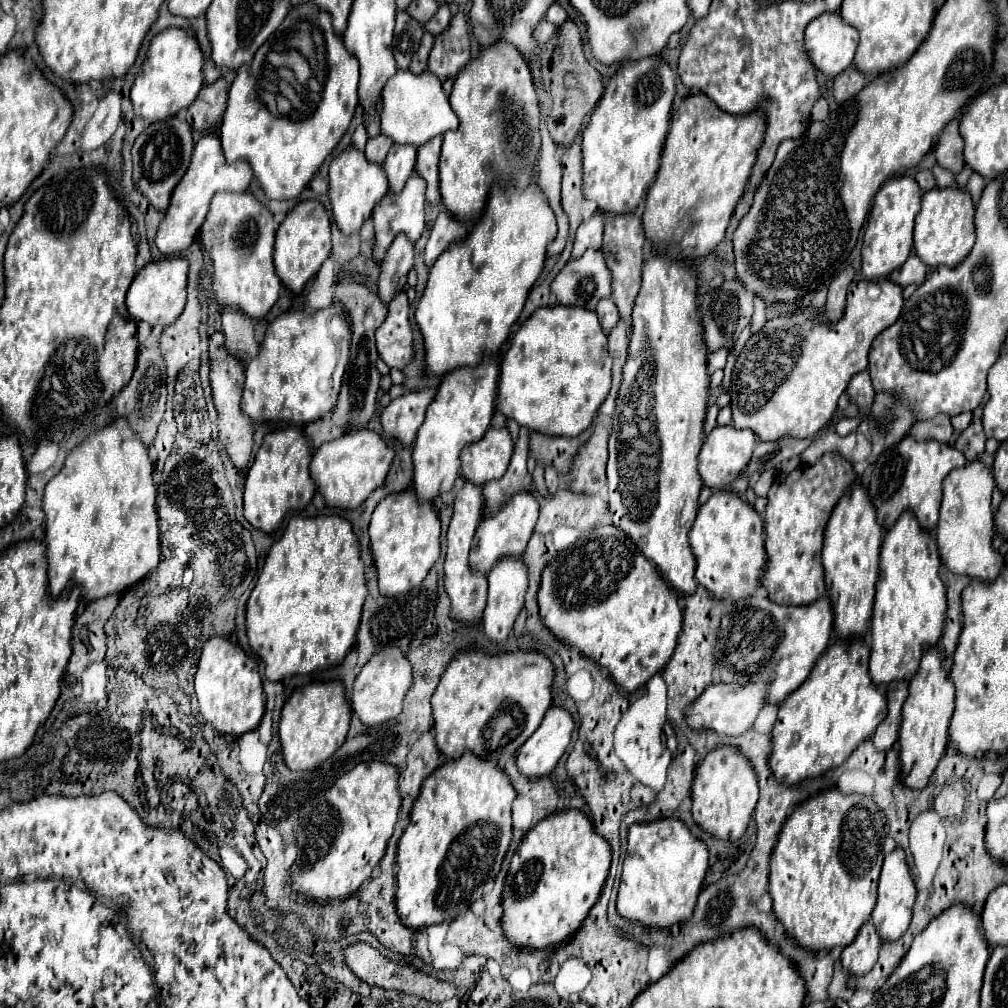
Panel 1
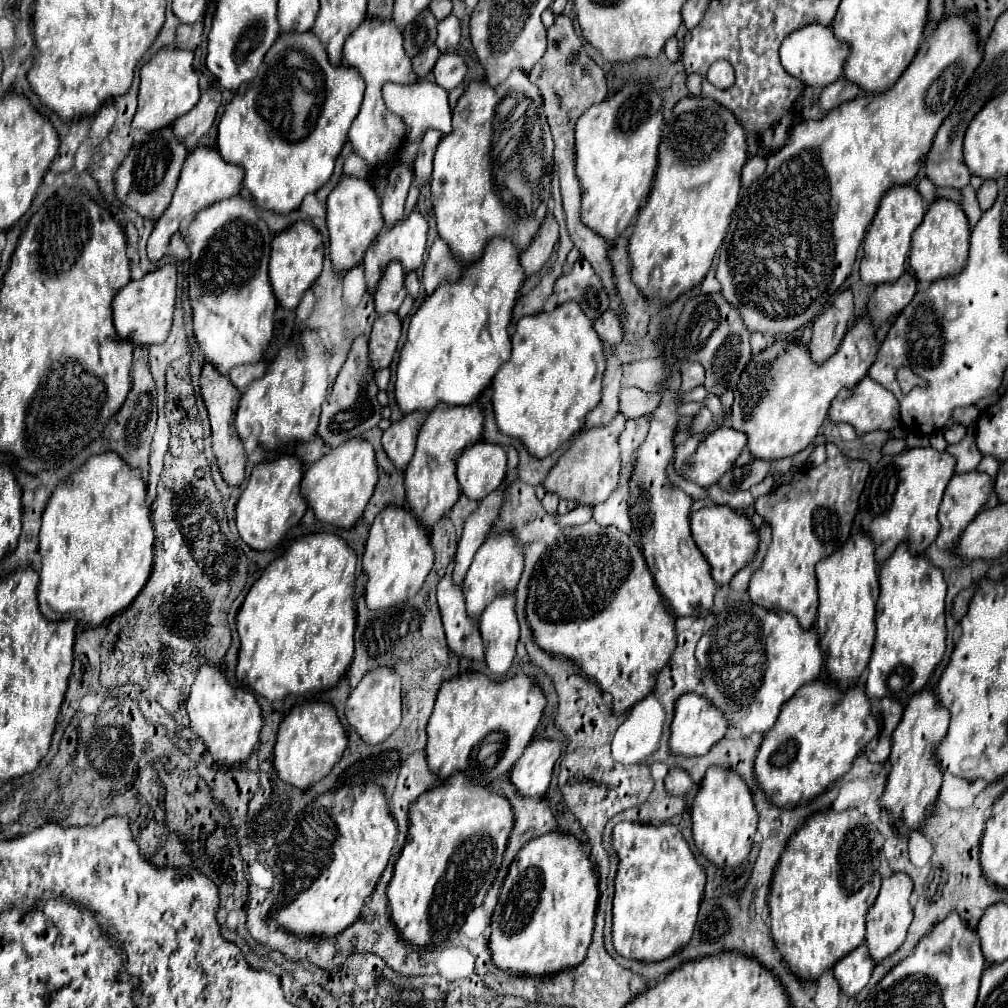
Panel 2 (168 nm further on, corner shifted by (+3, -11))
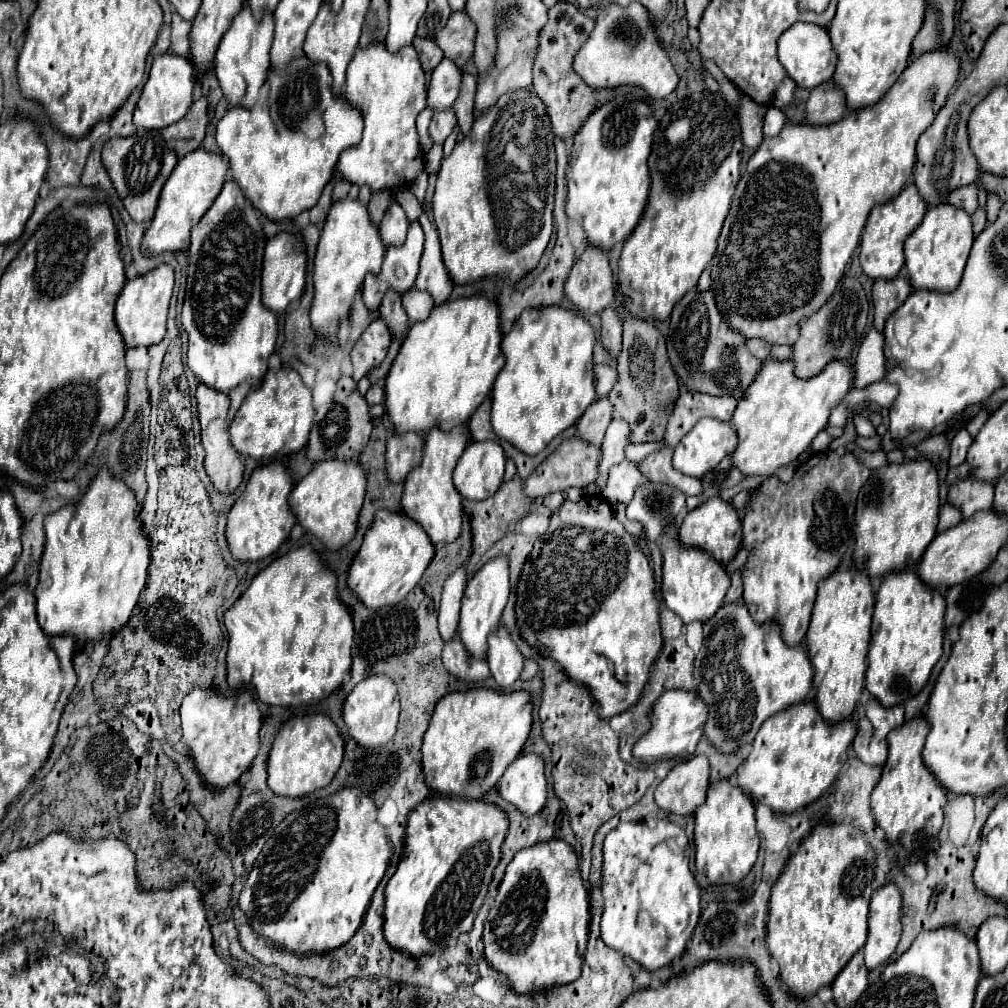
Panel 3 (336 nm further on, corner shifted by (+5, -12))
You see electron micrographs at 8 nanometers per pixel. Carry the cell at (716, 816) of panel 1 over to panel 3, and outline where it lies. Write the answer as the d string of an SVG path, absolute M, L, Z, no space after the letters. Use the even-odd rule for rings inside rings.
M729 779L709 787L707 801L695 811L695 847L697 871L705 873L711 883L739 883L753 869L759 853L759 835L755 829L753 801Z

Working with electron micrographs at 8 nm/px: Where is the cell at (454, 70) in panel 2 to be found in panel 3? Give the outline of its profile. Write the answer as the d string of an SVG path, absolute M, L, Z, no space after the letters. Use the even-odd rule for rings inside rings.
M443 59L432 72L427 105L435 111L447 109L455 103L461 85L461 71L451 59Z

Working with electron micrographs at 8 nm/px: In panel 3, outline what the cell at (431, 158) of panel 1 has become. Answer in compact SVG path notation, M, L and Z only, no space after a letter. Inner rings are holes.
M453 107L439 111L439 113L433 113L433 121L431 121L431 129L429 129L433 141L443 143L449 137L449 133L453 131L455 125L457 125L457 117L455 117Z

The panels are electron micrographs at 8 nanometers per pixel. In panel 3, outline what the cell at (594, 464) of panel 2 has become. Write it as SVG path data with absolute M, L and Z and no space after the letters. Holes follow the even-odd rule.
M571 437L563 441L537 469L525 479L523 493L529 499L537 499L555 491L565 491L569 487L585 487L589 483L595 483L597 479L597 463L599 463L599 449L589 445L587 441L579 437Z

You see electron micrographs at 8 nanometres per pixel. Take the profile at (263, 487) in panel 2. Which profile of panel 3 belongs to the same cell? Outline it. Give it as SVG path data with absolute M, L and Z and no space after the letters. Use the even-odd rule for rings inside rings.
M267 463L253 471L243 495L235 501L227 515L225 539L233 559L257 561L279 549L279 545L287 539L291 527L295 525L295 515L289 509L287 497L293 489L293 479L283 463Z

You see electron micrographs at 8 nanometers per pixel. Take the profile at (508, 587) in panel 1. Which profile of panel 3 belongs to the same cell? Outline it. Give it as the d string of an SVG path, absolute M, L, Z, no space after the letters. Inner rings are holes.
M503 623L489 637L487 663L489 663L491 675L499 687L511 687L523 671L525 657L521 655L521 651L513 643L513 639L509 639L509 633L503 627Z

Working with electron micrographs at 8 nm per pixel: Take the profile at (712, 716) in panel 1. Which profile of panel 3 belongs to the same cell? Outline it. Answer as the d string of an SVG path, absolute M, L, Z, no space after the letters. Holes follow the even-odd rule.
M679 689L665 691L651 709L649 731L645 731L633 745L633 757L647 765L667 759L679 759L679 761L687 759L689 755L693 755L695 745L703 735L707 713L709 713L707 705L699 699L699 695L693 695L693 691L679 691Z

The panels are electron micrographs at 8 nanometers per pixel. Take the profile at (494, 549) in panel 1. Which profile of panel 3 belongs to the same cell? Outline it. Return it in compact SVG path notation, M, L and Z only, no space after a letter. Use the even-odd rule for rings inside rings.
M495 557L485 563L467 583L463 605L461 605L461 621L459 621L459 639L471 657L487 657L487 637L499 627L501 611L509 597L509 563L507 557Z

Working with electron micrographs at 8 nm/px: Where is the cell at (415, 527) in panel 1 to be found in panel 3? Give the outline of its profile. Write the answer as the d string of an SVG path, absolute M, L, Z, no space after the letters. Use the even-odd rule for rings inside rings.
M387 509L377 511L349 567L347 587L369 609L397 605L419 583L433 555L435 555L435 547L419 523L411 521L405 513L393 513Z

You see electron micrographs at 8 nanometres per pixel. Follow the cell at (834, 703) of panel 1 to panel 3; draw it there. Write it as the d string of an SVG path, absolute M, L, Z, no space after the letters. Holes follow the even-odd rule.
M813 703L785 709L761 725L749 757L737 769L737 785L755 803L769 805L775 813L793 813L817 801L833 785L847 761L847 747L853 743L855 733L851 721L827 723Z

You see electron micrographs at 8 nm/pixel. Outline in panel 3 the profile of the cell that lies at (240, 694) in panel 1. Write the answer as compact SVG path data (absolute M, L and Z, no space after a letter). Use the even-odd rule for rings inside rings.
M195 689L181 703L181 729L183 741L191 751L195 769L207 785L223 789L237 783L243 771L247 771L259 751L259 729L261 713L249 693L235 699L221 697L215 689Z

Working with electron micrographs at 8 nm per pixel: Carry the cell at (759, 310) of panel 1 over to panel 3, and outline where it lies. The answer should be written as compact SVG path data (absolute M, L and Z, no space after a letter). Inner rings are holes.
M749 339L749 341L747 341L747 349L749 349L755 357L761 357L761 359L765 361L765 359L769 357L771 345L765 343L765 341L761 341L761 339Z

